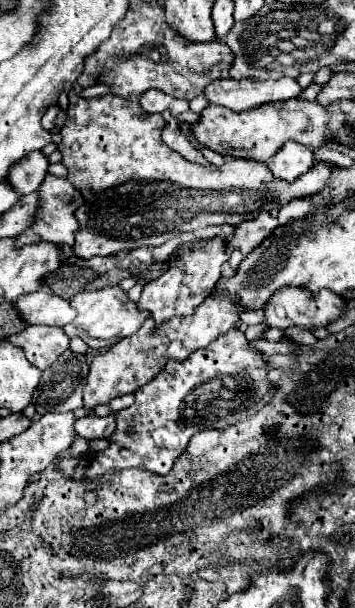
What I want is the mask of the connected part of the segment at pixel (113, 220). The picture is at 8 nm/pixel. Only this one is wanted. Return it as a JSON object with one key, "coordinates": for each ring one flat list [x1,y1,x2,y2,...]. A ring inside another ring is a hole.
{"coordinates":[[75,91,69,93,67,121,65,121,65,127,61,129,61,141,59,141,57,149,59,149,61,155,63,155,61,163,63,163,63,165,67,167,67,171,69,171,69,175,67,175,69,183,71,183,71,185,81,193,81,197,83,197,83,205,75,209,75,217,77,217,77,221,79,221,79,229,75,231,73,253,75,253,79,259,89,259,89,257,95,257,95,255,101,255,101,257,113,255,113,241,121,243,121,245,115,247,117,253,119,253,119,249,159,247,159,245,163,245,163,243,169,239,169,235,171,235,173,231,181,231,181,233,185,233,185,231,193,231,193,229,199,229,199,227,207,227,207,225,223,225,223,223,239,225,241,221,247,221,247,219,251,219,251,217,257,217,261,211,279,209,279,207,285,205,289,199,301,199,301,197,307,197,307,195,317,193,319,189,323,189,323,187,327,185,327,181,329,181,329,177,331,177,331,163,317,163,317,167,309,169,305,175,301,175,301,177,299,177,297,181,293,181,293,183,285,183,285,181,281,181,281,179,275,179,265,163,255,163,255,161,247,161,247,159,231,159,231,161,227,161,227,163,221,165,221,167,215,167,215,165,205,167,205,165,199,165,199,163,191,163,191,161,187,161,185,157,181,157,179,153,175,153,173,149,169,149,169,147,161,141,161,129,163,129,163,125,165,125,165,121,163,121,163,117,161,117,159,113,155,113,155,115,145,113,145,111,139,107,137,101,127,101,127,99,123,99,123,97,115,97,115,95,101,95,101,97,95,97,95,99,83,99,83,97,75,95],[183,189,193,189,193,191,219,191,219,193,225,193,225,191,233,191,233,193,251,191,251,193,257,195,257,203,255,203,255,209,253,209,253,211,245,211,245,213,235,213,235,211,213,211,213,213,207,213,207,215,205,215,205,213,203,213,203,215,177,215,177,191,183,191]]}

